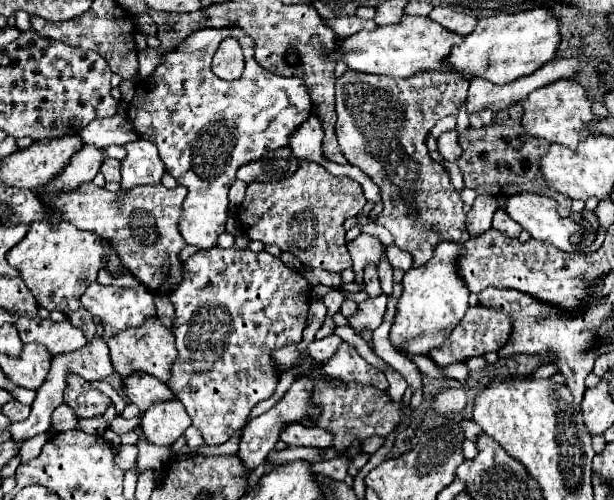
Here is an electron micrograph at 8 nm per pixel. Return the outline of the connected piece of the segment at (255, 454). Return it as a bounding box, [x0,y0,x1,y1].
[238,380,316,472]

